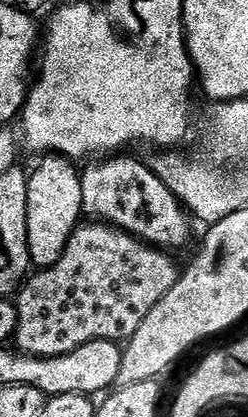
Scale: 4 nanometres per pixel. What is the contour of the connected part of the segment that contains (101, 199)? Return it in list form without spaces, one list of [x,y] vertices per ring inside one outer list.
[[[114,153],[97,160],[95,167],[81,172],[83,216],[91,220],[118,227],[136,236],[143,243],[157,245],[163,251],[178,253],[181,247],[190,243],[191,216],[182,202],[160,181],[153,166],[133,159],[130,153]]]

